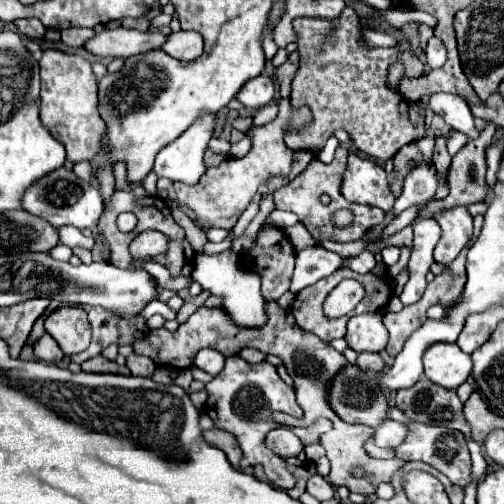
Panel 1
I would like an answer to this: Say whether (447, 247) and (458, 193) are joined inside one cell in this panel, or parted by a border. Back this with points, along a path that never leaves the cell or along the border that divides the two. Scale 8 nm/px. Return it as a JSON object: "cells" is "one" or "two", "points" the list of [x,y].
{"cells":"two","points":[[434,217],[436,214],[438,214],[438,212],[453,209],[453,207],[467,207]]}

